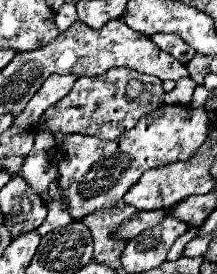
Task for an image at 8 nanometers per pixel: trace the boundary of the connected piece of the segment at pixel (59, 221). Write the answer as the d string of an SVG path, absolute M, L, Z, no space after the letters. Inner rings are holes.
M58 181L50 183L46 205L48 205L48 217L46 217L44 225L40 225L40 229L36 229L40 235L46 235L46 233L50 233L52 229L58 229L58 227L66 227L74 221L74 217L62 205L62 191L58 187Z

